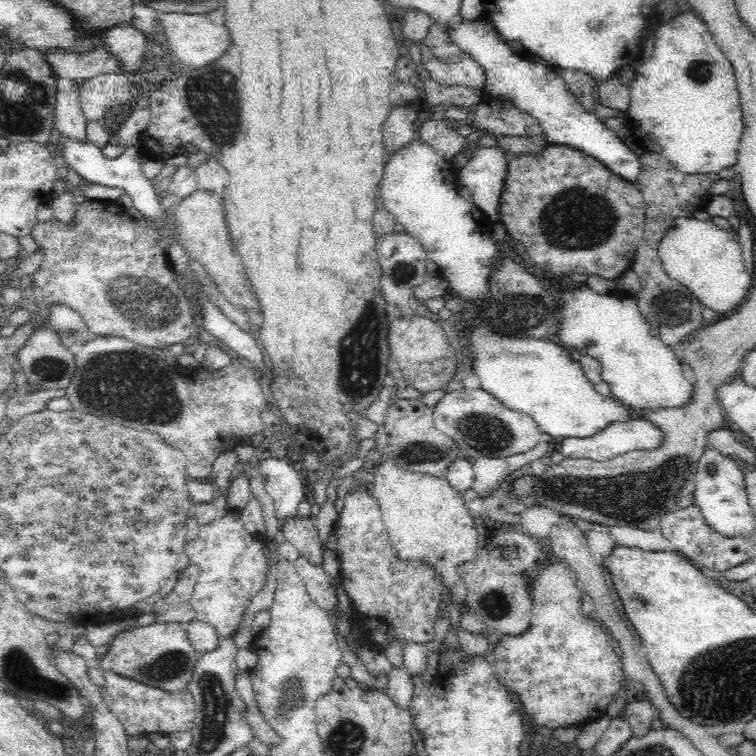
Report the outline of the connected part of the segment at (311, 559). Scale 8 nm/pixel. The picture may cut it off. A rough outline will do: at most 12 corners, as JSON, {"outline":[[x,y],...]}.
{"outline":[[311,518],[280,524],[280,539],[299,556],[322,567],[323,555]]}

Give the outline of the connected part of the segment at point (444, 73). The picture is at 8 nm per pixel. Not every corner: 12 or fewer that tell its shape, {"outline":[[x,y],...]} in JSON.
{"outline":[[432,56],[421,69],[440,86],[481,91],[485,69],[470,56],[444,64]]}

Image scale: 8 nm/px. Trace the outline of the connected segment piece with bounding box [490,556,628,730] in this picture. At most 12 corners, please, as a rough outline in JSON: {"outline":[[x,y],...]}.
{"outline":[[556,556],[496,677],[532,726],[605,716],[623,663]]}

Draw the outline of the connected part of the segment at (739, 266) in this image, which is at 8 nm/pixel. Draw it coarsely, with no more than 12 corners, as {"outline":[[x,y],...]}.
{"outline":[[678,218],[659,242],[670,278],[712,312],[752,288],[736,231]]}

